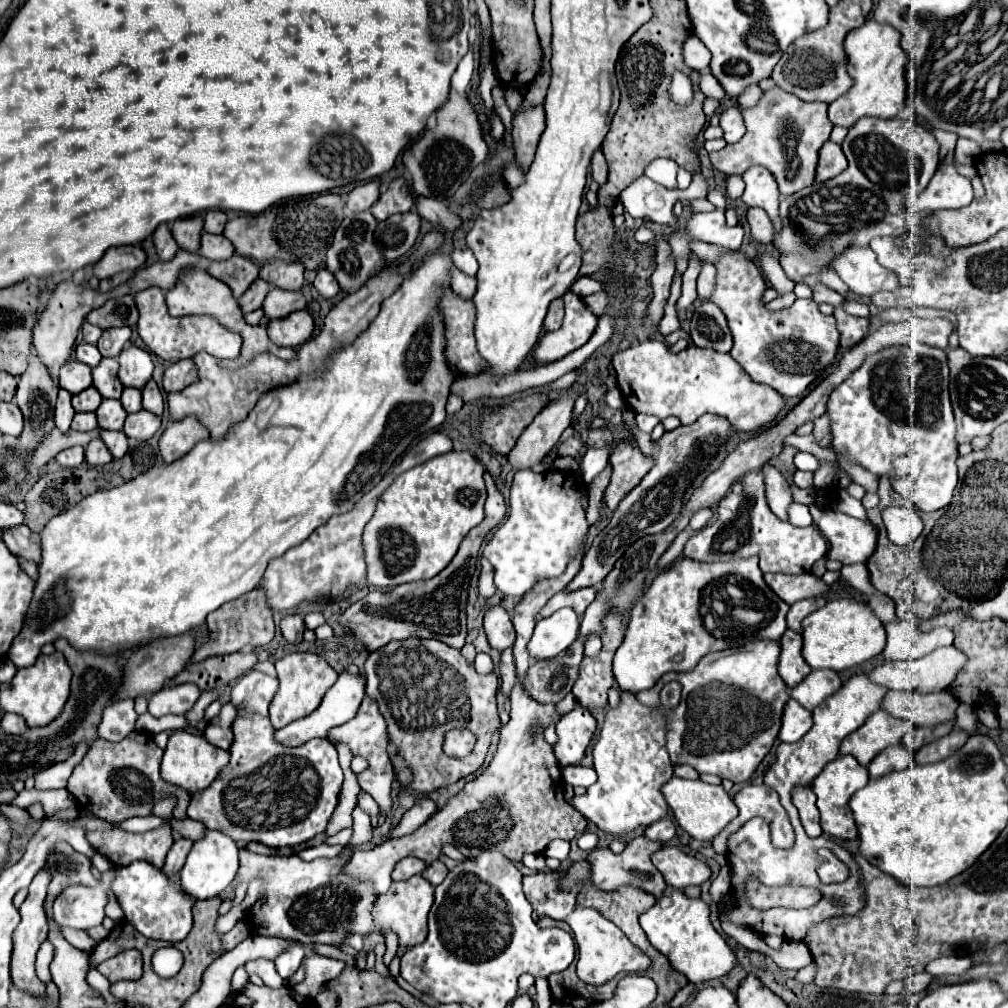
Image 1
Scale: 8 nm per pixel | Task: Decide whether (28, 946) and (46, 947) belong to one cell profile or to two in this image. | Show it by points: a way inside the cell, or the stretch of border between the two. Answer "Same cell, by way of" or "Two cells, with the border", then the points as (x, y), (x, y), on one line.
Two cells, with the border (45, 983), (43, 981), (40, 981), (38, 979), (38, 976), (36, 975), (35, 962), (40, 945), (45, 940), (47, 940)

